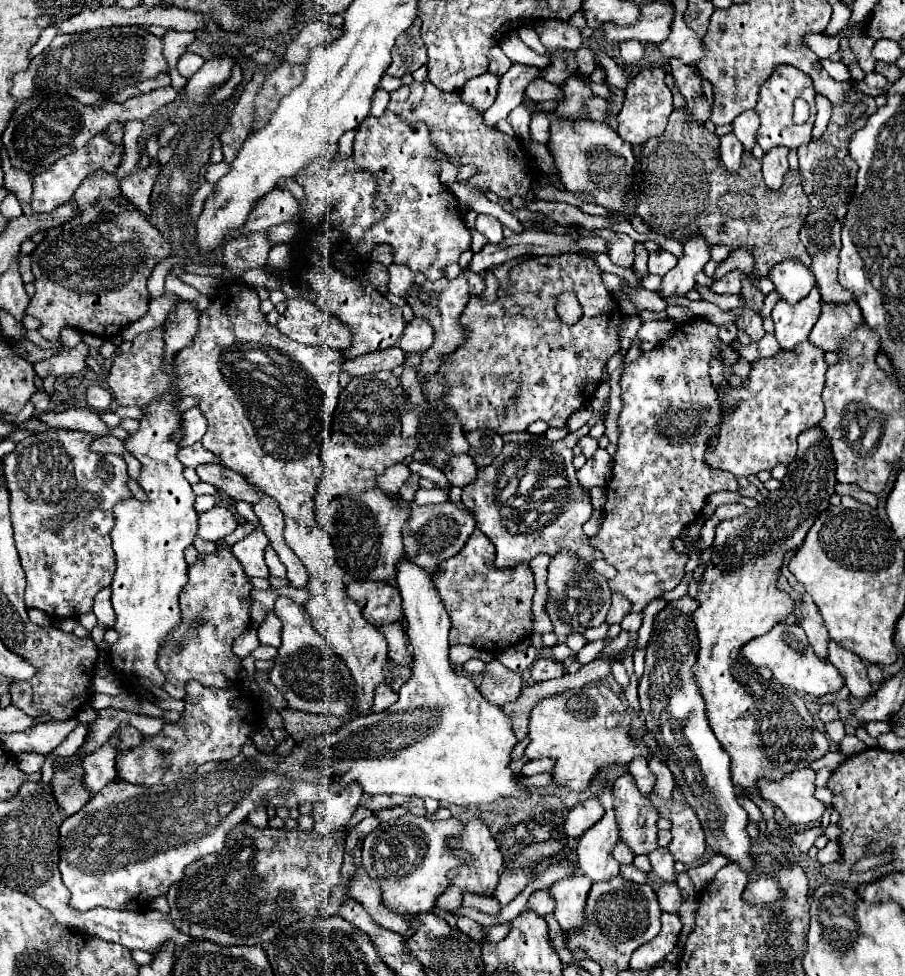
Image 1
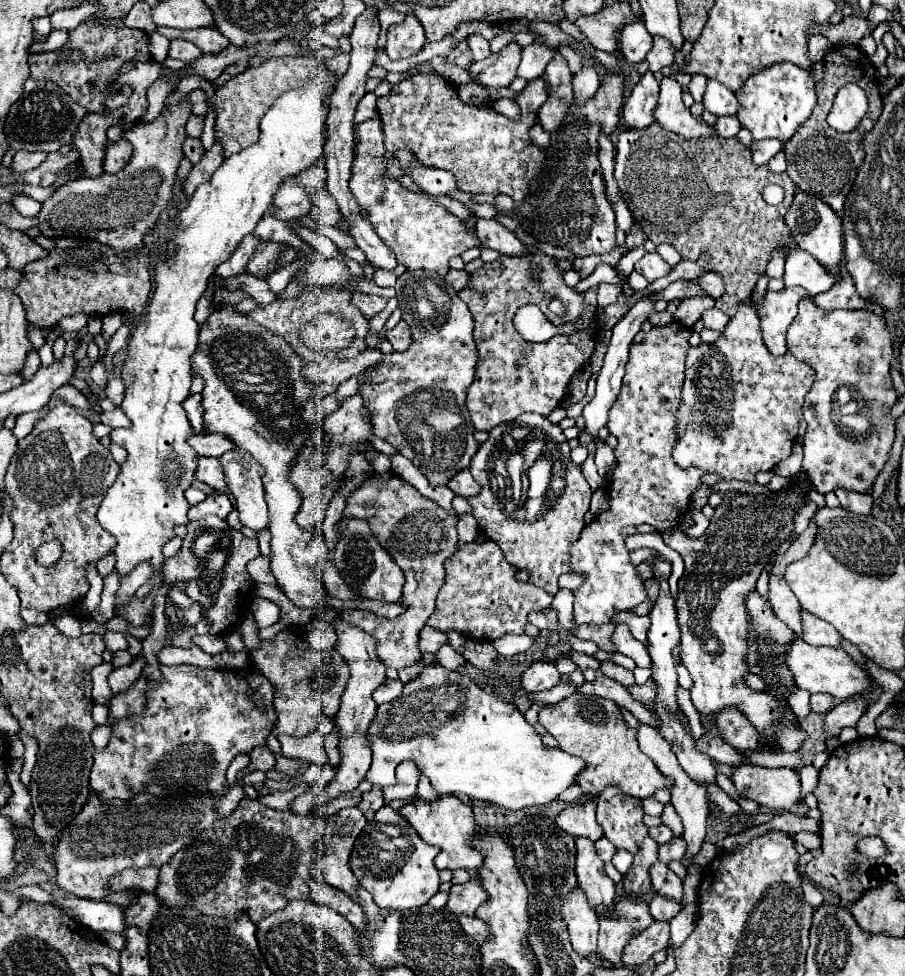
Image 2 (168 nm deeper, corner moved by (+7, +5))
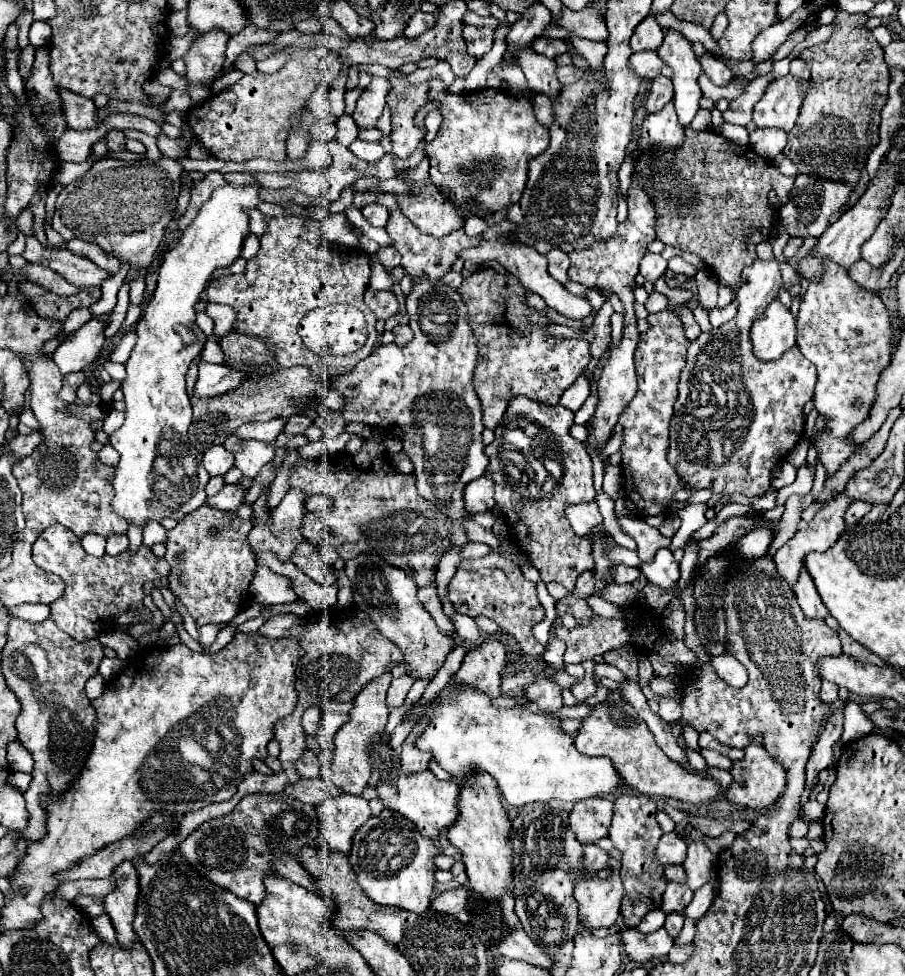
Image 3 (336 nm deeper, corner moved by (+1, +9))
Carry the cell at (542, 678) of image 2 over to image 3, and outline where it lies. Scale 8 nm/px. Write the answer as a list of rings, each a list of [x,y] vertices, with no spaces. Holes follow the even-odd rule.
[[[543,677],[543,679],[527,685],[525,697],[531,703],[537,703],[539,709],[543,709],[543,711],[557,711],[563,707],[561,687],[551,677]]]

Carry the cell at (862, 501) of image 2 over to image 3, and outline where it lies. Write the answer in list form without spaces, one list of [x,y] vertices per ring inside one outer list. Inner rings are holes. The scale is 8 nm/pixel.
[[[853,499],[851,505],[847,507],[845,523],[847,523],[847,525],[853,525],[853,523],[861,521],[869,511],[871,511],[871,503],[867,503],[867,501],[859,501],[859,499]]]

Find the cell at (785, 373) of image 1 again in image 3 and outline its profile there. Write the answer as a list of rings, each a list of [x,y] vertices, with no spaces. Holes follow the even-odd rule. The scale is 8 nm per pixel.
[[[755,261],[741,273],[741,287],[735,295],[739,301],[739,313],[733,321],[709,331],[701,333],[689,345],[687,363],[681,371],[679,381],[679,397],[675,401],[675,413],[671,419],[671,447],[669,447],[669,463],[677,469],[679,477],[687,481],[691,489],[709,487],[715,493],[743,493],[749,497],[763,495],[771,485],[771,471],[775,465],[787,457],[787,453],[795,447],[795,443],[803,435],[805,419],[803,407],[813,397],[817,369],[803,357],[799,347],[787,351],[781,359],[775,361],[759,361],[753,355],[749,329],[751,321],[763,315],[767,305],[777,297],[781,287],[781,275],[777,261]]]

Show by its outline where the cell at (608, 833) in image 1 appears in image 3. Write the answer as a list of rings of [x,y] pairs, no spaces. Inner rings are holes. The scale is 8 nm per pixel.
[[[587,871],[587,875],[583,875],[577,881],[573,897],[579,903],[579,921],[585,921],[593,929],[613,927],[617,917],[619,917],[619,905],[621,905],[621,899],[623,899],[621,877],[619,877],[619,873],[611,873],[609,879],[599,879],[597,871]]]

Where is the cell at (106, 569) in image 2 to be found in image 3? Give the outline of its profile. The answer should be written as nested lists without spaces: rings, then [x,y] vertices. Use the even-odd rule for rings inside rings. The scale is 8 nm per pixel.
[[[115,535],[107,539],[107,555],[119,555],[129,547],[129,537],[127,535]]]

